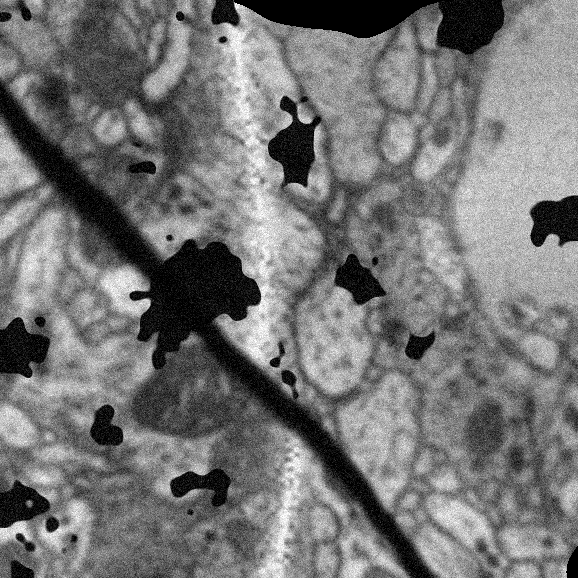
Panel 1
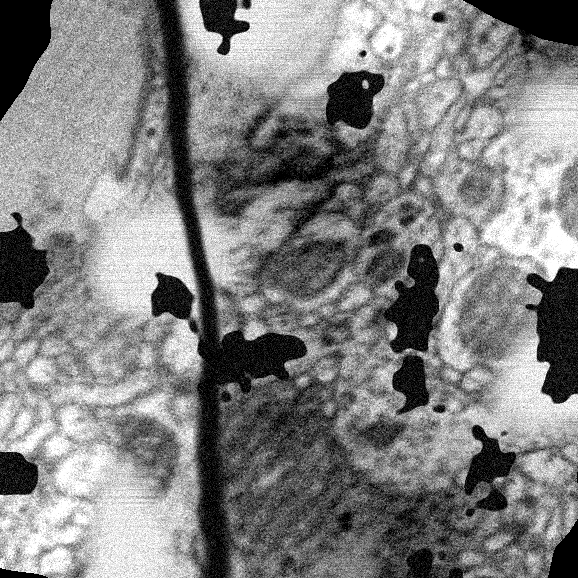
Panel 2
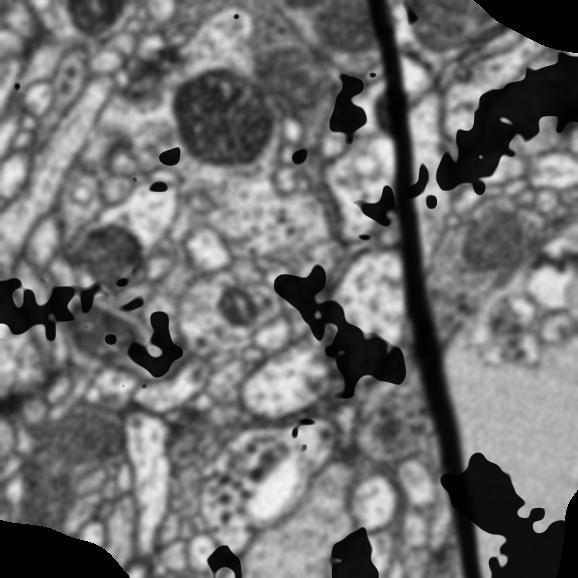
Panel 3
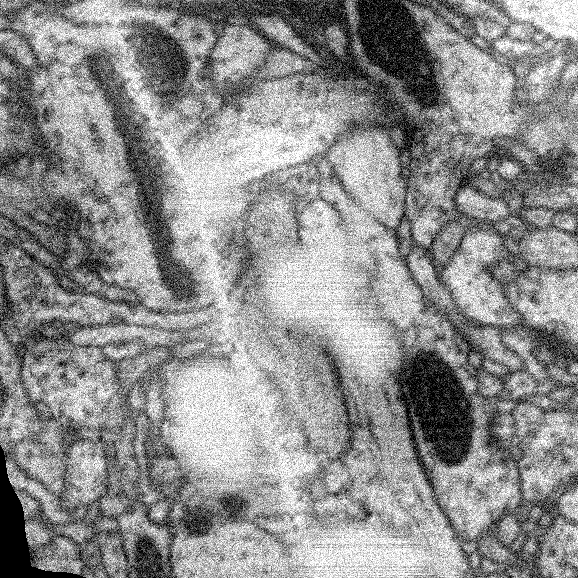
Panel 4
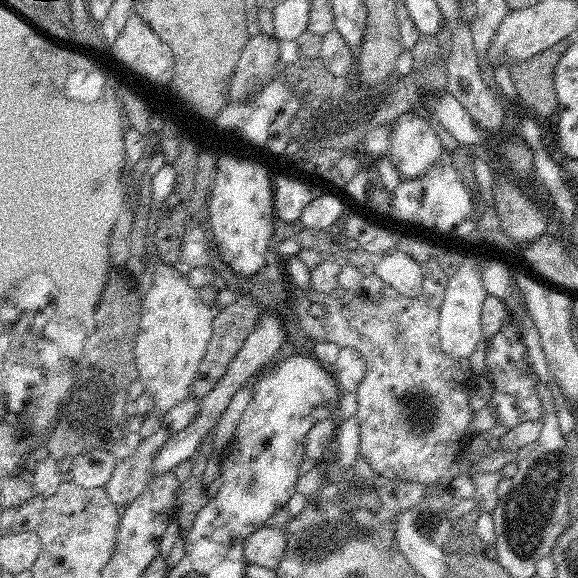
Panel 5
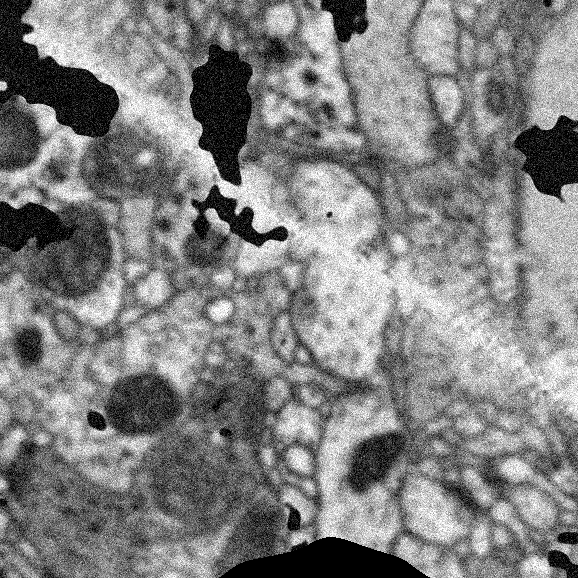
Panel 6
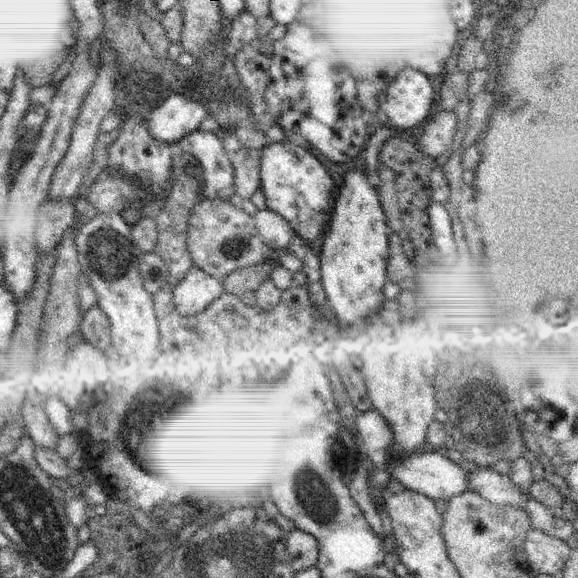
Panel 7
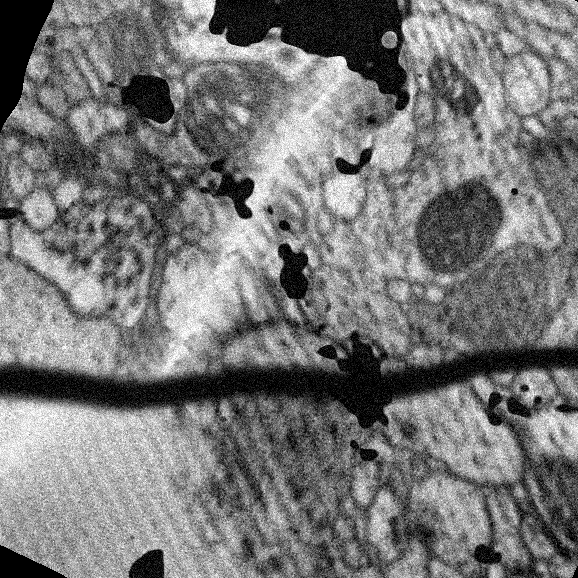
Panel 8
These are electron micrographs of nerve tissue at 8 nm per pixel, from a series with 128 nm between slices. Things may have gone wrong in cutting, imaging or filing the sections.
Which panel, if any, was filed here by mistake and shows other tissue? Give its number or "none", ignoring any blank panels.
4

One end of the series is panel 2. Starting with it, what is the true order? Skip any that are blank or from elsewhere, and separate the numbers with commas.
2, 6, 8, 1, 3, 7, 5

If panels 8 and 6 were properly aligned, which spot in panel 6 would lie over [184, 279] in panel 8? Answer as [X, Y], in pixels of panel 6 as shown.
[315, 180]

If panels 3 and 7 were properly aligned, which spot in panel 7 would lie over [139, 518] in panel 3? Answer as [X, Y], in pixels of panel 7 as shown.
[211, 18]

